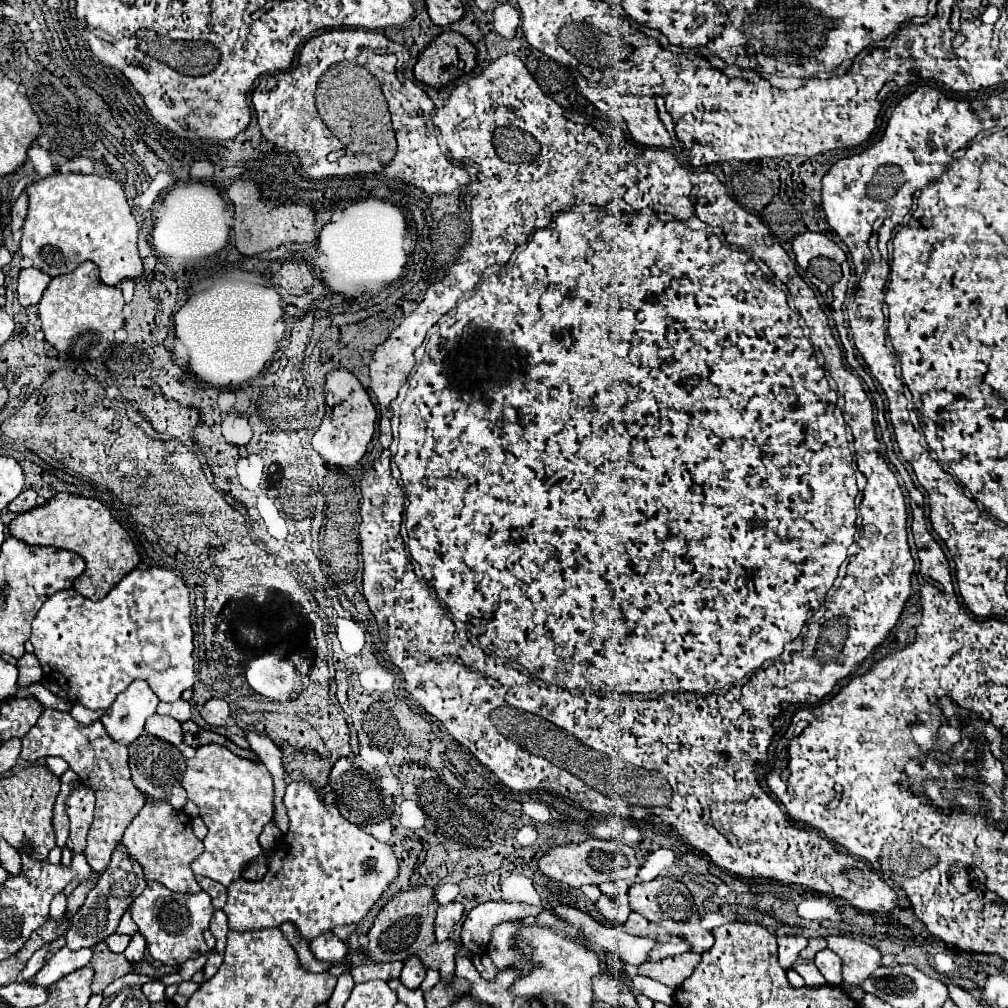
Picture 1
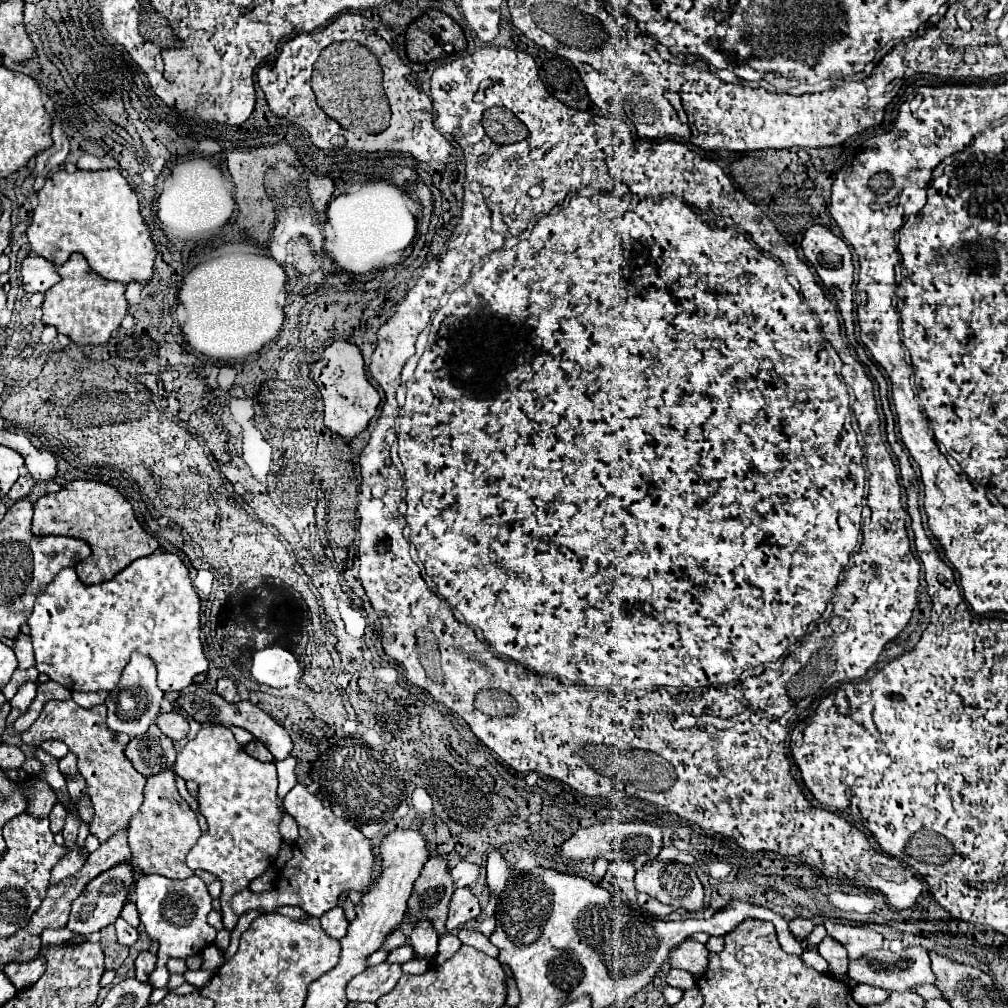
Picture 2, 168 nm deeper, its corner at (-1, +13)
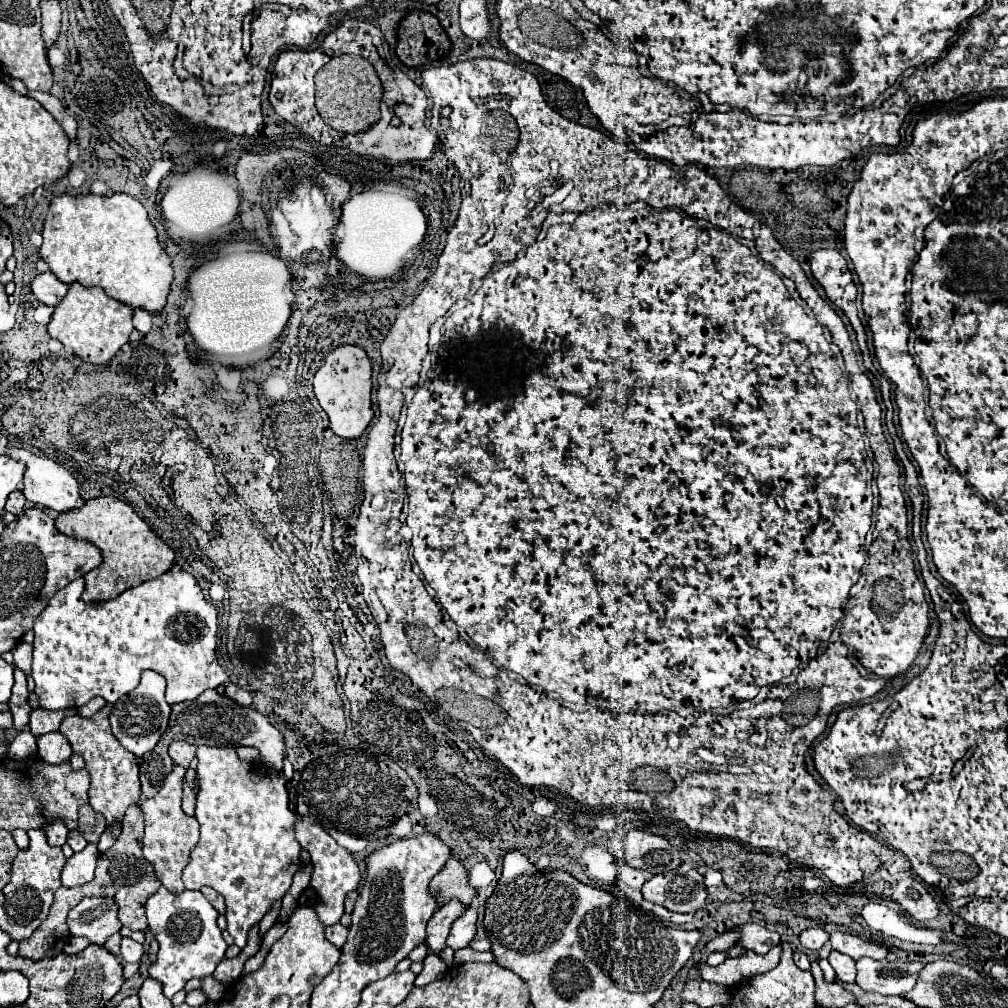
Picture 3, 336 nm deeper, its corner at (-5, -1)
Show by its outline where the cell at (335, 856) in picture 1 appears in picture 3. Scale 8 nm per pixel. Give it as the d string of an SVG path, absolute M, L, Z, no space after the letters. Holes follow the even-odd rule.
M296 814L296 840L300 842L302 848L308 850L310 860L314 864L312 876L310 876L310 888L316 892L316 902L314 902L314 912L318 914L318 920L324 926L332 926L338 924L340 916L344 914L344 898L348 892L358 890L360 880L362 880L362 872L358 862L354 860L354 856L342 848L324 828L320 828L318 824L310 822L308 814Z

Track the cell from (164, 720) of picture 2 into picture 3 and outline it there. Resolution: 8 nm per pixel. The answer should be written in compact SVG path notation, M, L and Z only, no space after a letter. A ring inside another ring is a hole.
M174 740L174 742L170 742L168 752L170 752L170 758L174 760L174 764L180 764L180 766L188 768L194 754L196 754L196 746L192 746L192 744L184 742L184 740Z

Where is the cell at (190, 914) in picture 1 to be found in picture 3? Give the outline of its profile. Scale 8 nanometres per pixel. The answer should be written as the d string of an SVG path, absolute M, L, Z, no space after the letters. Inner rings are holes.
M164 886L146 902L148 930L160 944L158 960L150 966L150 976L158 978L164 986L164 996L172 998L190 978L210 976L218 962L224 958L228 944L222 940L222 932L216 924L218 912L200 892L172 894Z

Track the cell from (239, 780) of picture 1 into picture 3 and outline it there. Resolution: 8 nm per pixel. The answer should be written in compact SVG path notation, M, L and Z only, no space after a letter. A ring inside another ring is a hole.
M198 746L196 758L196 820L200 822L200 842L190 852L190 862L182 872L182 880L188 890L210 886L226 898L228 932L234 938L234 944L244 948L250 926L260 922L262 916L270 910L272 902L288 892L292 876L300 868L300 844L294 838L294 812L288 806L286 780L282 772L260 762L242 762L232 746Z

